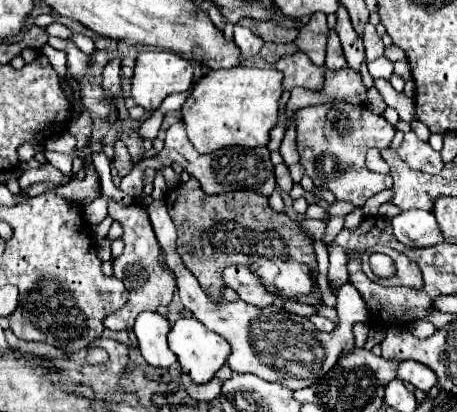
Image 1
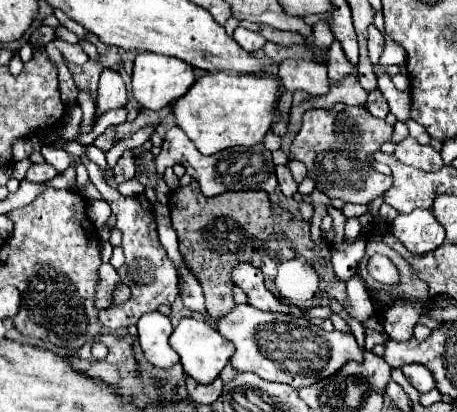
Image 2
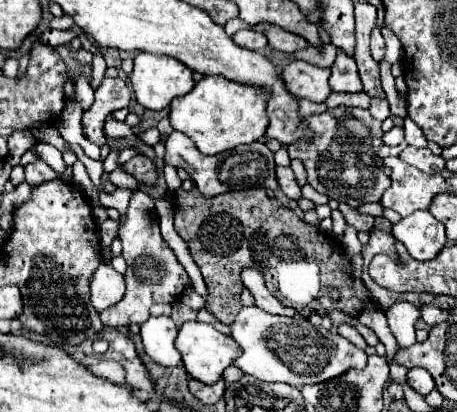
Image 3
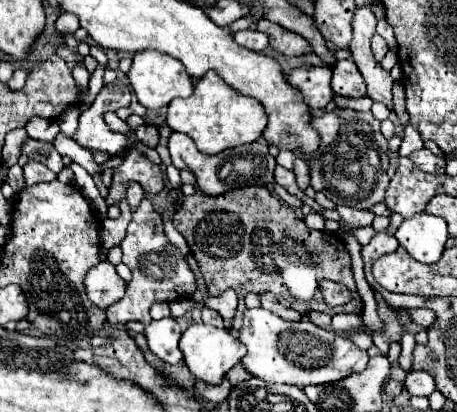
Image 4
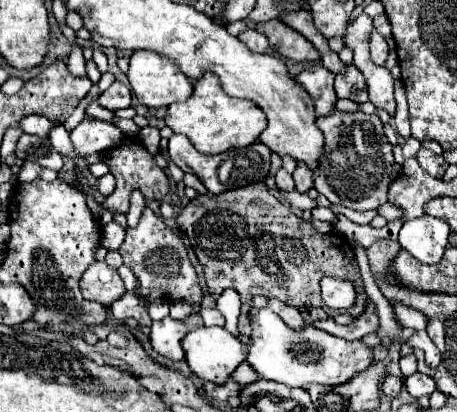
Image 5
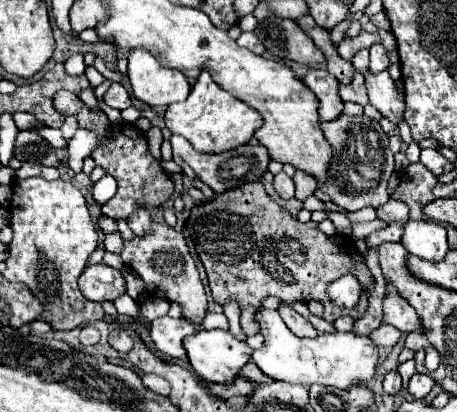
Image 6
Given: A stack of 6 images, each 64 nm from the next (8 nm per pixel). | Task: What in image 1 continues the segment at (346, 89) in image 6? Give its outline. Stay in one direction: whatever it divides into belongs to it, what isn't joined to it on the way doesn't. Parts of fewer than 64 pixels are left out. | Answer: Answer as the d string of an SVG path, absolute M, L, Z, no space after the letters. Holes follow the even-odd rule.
M332 30L328 36L328 50L326 50L326 68L336 72L346 68L346 60L342 54L342 46L340 46L340 38L336 36L336 32Z

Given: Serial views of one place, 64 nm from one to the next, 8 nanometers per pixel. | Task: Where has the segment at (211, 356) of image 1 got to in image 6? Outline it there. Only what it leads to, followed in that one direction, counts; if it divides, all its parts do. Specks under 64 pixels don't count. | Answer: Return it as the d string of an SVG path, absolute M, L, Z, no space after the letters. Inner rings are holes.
M198 330L196 334L184 338L184 348L188 352L194 372L202 380L216 382L216 384L234 384L242 366L250 360L254 352L246 342L236 340L230 332L224 332L224 330Z

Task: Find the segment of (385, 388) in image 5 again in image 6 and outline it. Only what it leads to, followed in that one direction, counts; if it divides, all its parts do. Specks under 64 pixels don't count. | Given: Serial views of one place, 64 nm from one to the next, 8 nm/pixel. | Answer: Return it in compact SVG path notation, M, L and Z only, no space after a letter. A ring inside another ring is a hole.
M396 370L388 372L386 378L384 378L384 392L396 394L400 388L402 388L402 378L400 378L400 374L398 374Z

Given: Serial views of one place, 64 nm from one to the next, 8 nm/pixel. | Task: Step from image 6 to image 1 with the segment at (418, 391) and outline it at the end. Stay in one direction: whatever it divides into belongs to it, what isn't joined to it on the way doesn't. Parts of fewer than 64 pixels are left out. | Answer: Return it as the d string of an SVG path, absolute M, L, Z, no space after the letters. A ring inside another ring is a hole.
M412 360L410 362L402 362L398 366L398 378L414 384L418 390L424 390L424 392L428 392L438 382L436 374L428 366L424 366L420 362L412 362Z

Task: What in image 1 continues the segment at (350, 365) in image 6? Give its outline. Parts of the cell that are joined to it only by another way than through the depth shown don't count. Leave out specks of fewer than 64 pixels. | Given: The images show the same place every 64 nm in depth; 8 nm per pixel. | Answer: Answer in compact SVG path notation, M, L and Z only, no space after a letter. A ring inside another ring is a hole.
M154 200L152 204L146 206L146 210L150 214L150 222L154 226L156 238L160 242L162 250L166 252L166 264L176 274L176 286L178 286L182 304L208 330L212 330L228 340L228 344L232 346L232 354L228 356L228 366L234 372L256 374L268 382L278 382L292 390L300 390L300 388L312 386L320 380L320 368L322 368L322 372L330 372L342 354L354 350L352 324L358 321L367 321L369 310L358 290L350 282L346 282L336 293L336 308L338 308L340 324L330 334L318 332L308 318L290 314L280 306L252 308L252 304L244 304L244 300L228 302L222 306L212 304L206 298L206 294L202 292L194 274L182 264L182 258L176 252L176 248L172 248L172 244L176 244L176 226L168 216L164 200Z

